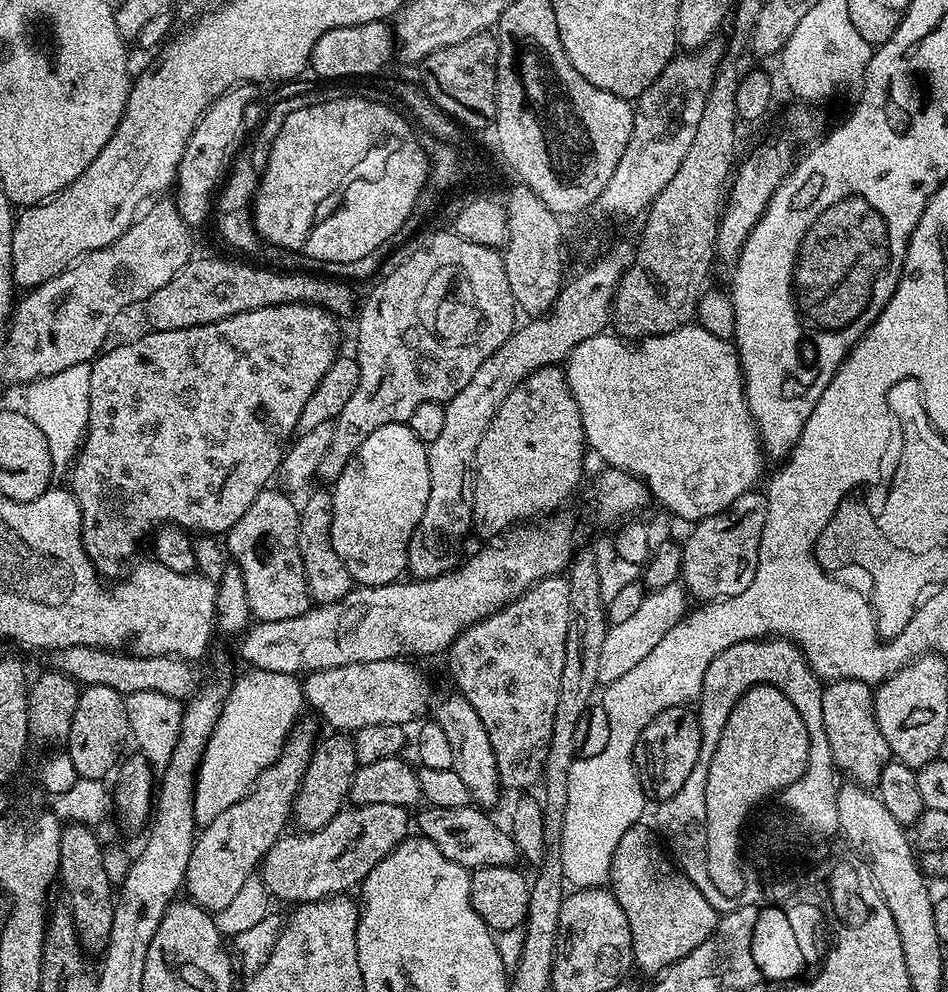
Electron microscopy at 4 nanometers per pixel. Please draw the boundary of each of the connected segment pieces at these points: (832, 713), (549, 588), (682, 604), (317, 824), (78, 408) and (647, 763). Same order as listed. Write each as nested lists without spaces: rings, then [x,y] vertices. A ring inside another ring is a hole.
[[[829,680],[824,684],[822,694],[822,726],[826,726],[826,742],[830,742],[832,762],[849,781],[856,786],[875,786],[882,770],[888,765],[890,753],[888,743],[876,721],[872,709],[873,685],[861,680]]]
[[[563,575],[548,576],[533,584],[516,600],[497,609],[484,620],[472,624],[446,652],[448,668],[456,678],[459,695],[474,706],[482,726],[490,734],[501,785],[528,790],[544,774],[544,763],[550,750],[554,730],[554,710],[558,710],[558,690],[562,682],[562,666],[566,662],[566,646],[574,617],[570,606],[570,586]]]
[[[679,581],[647,593],[633,617],[609,627],[602,646],[602,656],[599,658],[597,681],[606,686],[610,682],[617,681],[631,667],[638,666],[642,658],[646,658],[646,655],[662,642],[662,638],[678,624],[681,618],[687,615],[686,602],[688,603],[687,589]]]
[[[344,734],[332,735],[313,747],[306,774],[300,780],[300,788],[296,792],[292,818],[295,824],[297,822],[298,830],[305,833],[326,827],[339,814],[347,801],[356,769],[360,766],[353,739]]]
[[[87,363],[78,366],[66,366],[58,374],[41,376],[27,385],[24,392],[23,411],[42,430],[46,437],[46,446],[50,446],[53,473],[67,473],[74,463],[74,457],[88,431],[88,411],[90,410],[90,374]]]
[[[681,706],[667,708],[642,730],[636,743],[632,760],[636,763],[636,777],[640,780],[640,788],[649,801],[661,802],[674,797],[686,783],[686,778],[698,760],[699,747],[702,746],[700,733],[700,717],[691,707]]]

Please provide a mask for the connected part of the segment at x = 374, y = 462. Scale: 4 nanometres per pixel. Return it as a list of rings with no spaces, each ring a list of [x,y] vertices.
[[[407,424],[378,426],[334,481],[331,493],[332,545],[346,570],[350,570],[353,581],[366,588],[399,581],[408,567],[408,543],[412,531],[422,518],[422,510],[426,510],[426,498],[430,498],[430,466],[424,441],[419,440]]]

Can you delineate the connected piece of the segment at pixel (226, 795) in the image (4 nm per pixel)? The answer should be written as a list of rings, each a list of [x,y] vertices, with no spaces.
[[[253,667],[244,672],[228,689],[224,709],[212,731],[204,751],[204,761],[196,778],[194,814],[197,825],[203,826],[234,806],[247,792],[263,768],[268,768],[280,756],[284,741],[293,731],[292,723],[305,703],[302,684],[296,676],[282,672],[267,672]]]

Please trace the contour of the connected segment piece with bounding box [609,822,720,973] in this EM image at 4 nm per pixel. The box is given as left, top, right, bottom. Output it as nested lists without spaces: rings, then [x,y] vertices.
[[[635,824],[618,842],[611,860],[609,885],[630,925],[635,967],[659,973],[711,936],[720,916],[684,872],[677,870],[659,835],[646,824]]]

